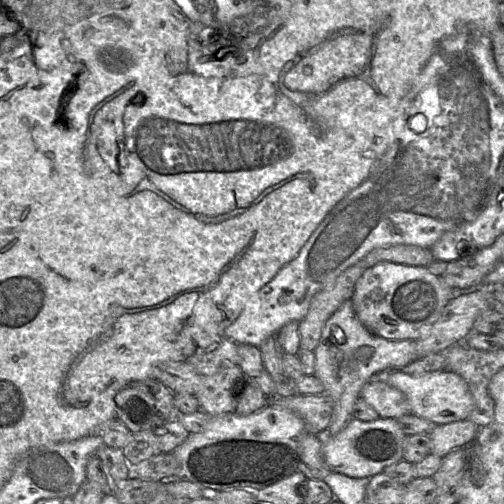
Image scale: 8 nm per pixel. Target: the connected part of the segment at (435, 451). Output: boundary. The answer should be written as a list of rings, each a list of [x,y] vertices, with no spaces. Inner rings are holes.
[[[468,419],[449,424],[437,424],[428,435],[431,454],[444,457],[455,449],[463,448],[474,440],[478,429],[479,427]]]

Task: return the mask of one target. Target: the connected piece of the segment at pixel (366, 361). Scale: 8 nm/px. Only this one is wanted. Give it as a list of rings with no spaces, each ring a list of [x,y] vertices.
[[[346,300],[326,321],[314,350],[315,372],[333,405],[325,434],[334,436],[353,419],[354,404],[362,387],[378,373],[401,369],[417,360],[416,340],[389,340],[373,334],[357,318],[351,300]]]

